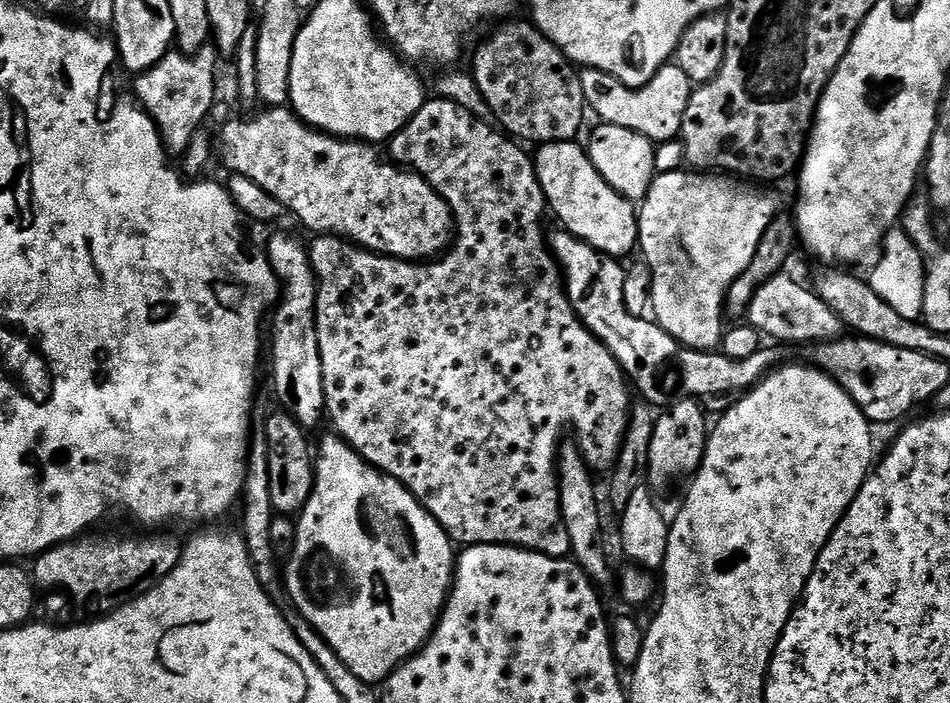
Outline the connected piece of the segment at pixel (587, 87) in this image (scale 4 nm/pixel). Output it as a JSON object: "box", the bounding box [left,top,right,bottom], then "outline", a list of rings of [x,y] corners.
{"box":[580,62,694,142],"outline":[[[674,62],[660,68],[650,78],[650,82],[641,88],[626,86],[618,78],[606,74],[597,68],[586,68],[580,72],[584,103],[589,109],[596,111],[596,120],[614,126],[626,126],[626,130],[634,130],[654,142],[660,140],[676,140],[682,130],[682,118],[686,114],[686,106],[690,106],[690,98],[694,85],[686,78],[686,70],[682,70]]]}

